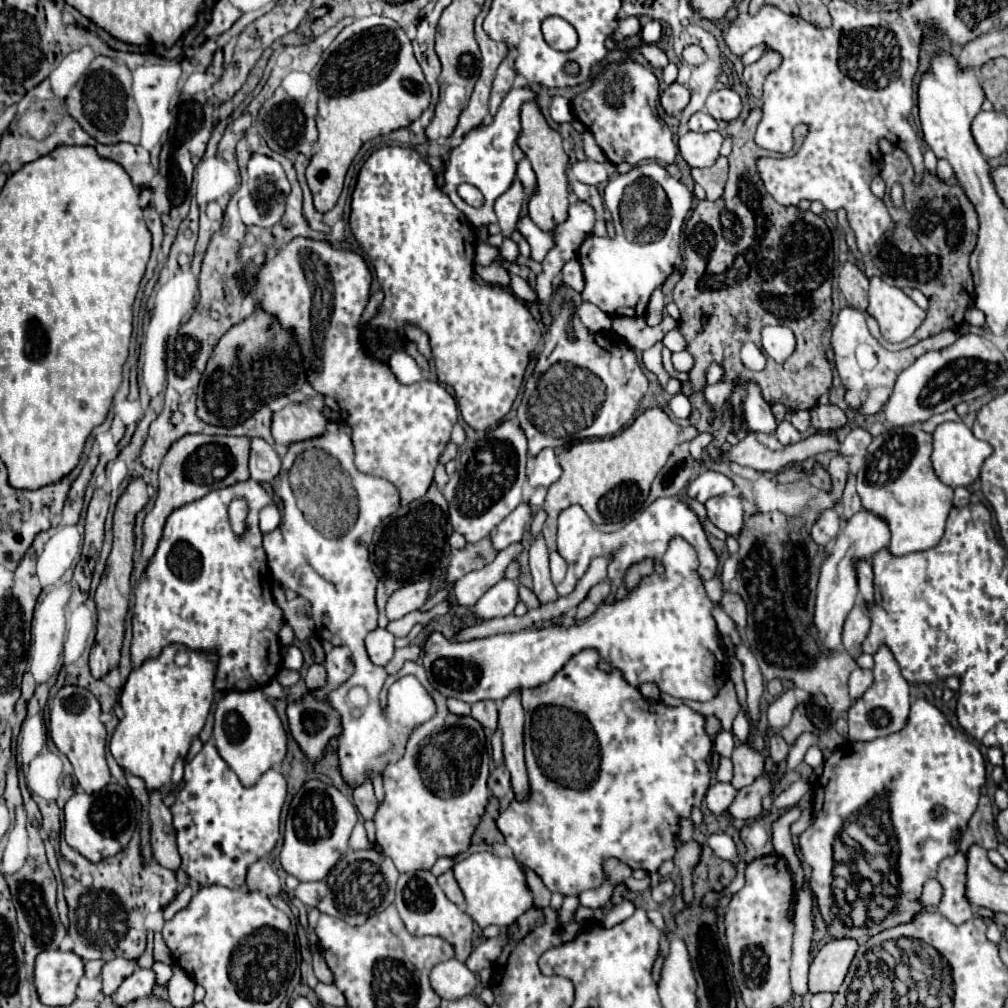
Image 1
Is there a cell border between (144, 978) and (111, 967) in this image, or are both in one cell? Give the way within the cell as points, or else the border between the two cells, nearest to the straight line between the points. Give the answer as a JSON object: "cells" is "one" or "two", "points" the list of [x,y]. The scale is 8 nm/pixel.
{"cells":"two","points":[[111,996],[118,990],[124,979],[132,975],[137,968]]}

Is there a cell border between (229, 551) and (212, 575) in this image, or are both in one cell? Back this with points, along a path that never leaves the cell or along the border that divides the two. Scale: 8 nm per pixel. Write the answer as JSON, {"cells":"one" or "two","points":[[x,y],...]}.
{"cells":"one","points":[[215,565]]}

